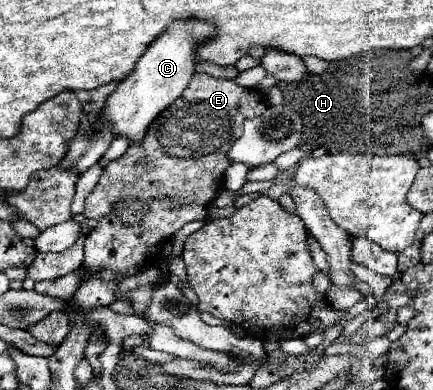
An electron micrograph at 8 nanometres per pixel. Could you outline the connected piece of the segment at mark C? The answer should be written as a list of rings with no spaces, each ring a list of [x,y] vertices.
[[[178,20],[170,24],[168,30],[148,46],[144,56],[138,60],[134,72],[124,78],[106,98],[102,120],[104,124],[110,124],[116,138],[128,138],[130,144],[144,142],[148,126],[154,122],[154,118],[164,108],[168,108],[188,86],[196,66],[196,44],[202,44],[208,36],[212,36],[212,30],[212,24],[200,20]]]

